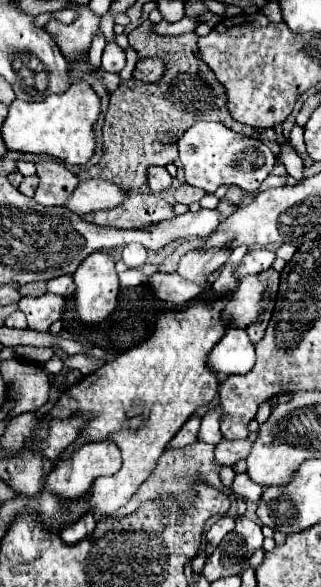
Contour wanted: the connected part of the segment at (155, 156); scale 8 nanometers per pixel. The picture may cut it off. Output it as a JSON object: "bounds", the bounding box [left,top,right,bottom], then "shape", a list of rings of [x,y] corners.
{"bounds":[79,20,277,192],"shape":[[[145,20],[139,28],[129,34],[129,44],[139,52],[139,58],[163,58],[167,72],[157,84],[143,84],[137,80],[137,90],[115,90],[109,98],[109,110],[103,126],[103,148],[105,154],[99,164],[81,170],[79,180],[105,178],[119,184],[125,192],[129,188],[141,188],[147,180],[145,168],[149,164],[173,164],[175,144],[161,144],[161,136],[173,132],[181,136],[197,120],[215,120],[249,138],[257,140],[277,140],[275,130],[255,130],[251,126],[239,124],[229,116],[225,88],[219,84],[215,74],[197,56],[197,34],[187,32],[181,36],[157,36],[151,32],[151,22]]]}

